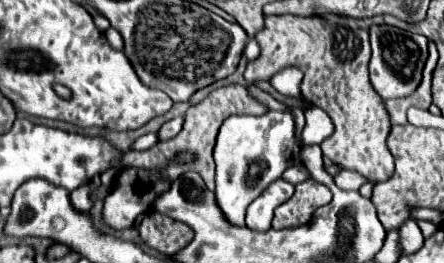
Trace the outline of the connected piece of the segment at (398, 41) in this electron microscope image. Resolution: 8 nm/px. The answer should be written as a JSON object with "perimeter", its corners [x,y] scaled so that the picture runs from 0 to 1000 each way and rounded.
{"perimeter":[[[833,99],[838,221],[833,221],[833,312],[851,357],[874,373],[905,373],[932,350],[950,304],[950,259],[964,221],[964,144],[950,129],[914,122],[887,99]]]}

